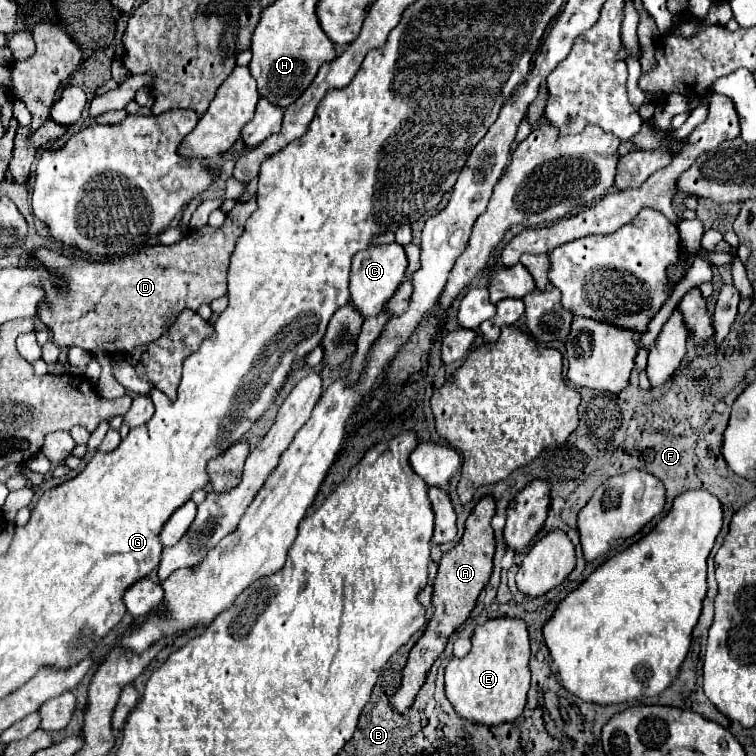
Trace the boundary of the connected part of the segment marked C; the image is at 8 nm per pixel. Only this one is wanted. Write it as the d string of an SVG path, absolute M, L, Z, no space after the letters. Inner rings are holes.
M372 244L372 248L366 248L362 252L358 252L352 258L352 272L350 272L350 300L352 306L364 316L378 316L380 312L384 312L384 304L388 304L388 300L394 296L396 288L402 284L404 280L404 272L406 272L408 260L404 254L404 248L400 244L384 244L384 246L376 246Z

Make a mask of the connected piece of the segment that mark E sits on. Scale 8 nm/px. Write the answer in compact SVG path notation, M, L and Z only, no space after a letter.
M494 618L476 626L472 636L472 650L464 658L452 658L446 666L446 698L454 710L478 724L494 726L516 720L524 706L530 688L530 642L522 618Z

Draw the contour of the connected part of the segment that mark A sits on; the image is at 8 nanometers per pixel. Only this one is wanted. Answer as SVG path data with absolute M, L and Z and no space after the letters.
M484 496L476 508L472 510L472 514L466 520L466 530L464 536L460 538L458 546L454 546L448 554L444 554L438 562L438 576L434 582L434 594L432 594L432 602L434 602L434 616L428 622L424 634L420 636L420 640L412 646L410 656L408 656L408 664L404 668L404 678L402 678L402 686L400 690L392 696L390 704L396 712L406 712L412 704L414 698L418 694L418 690L422 688L426 674L430 670L430 666L434 664L434 660L442 654L442 650L446 648L448 638L456 632L456 628L466 622L466 618L470 616L478 594L484 590L484 586L488 584L488 578L492 574L492 558L494 558L494 550L496 550L496 540L494 540L494 530L490 526L492 516L496 512L496 502L492 496Z

